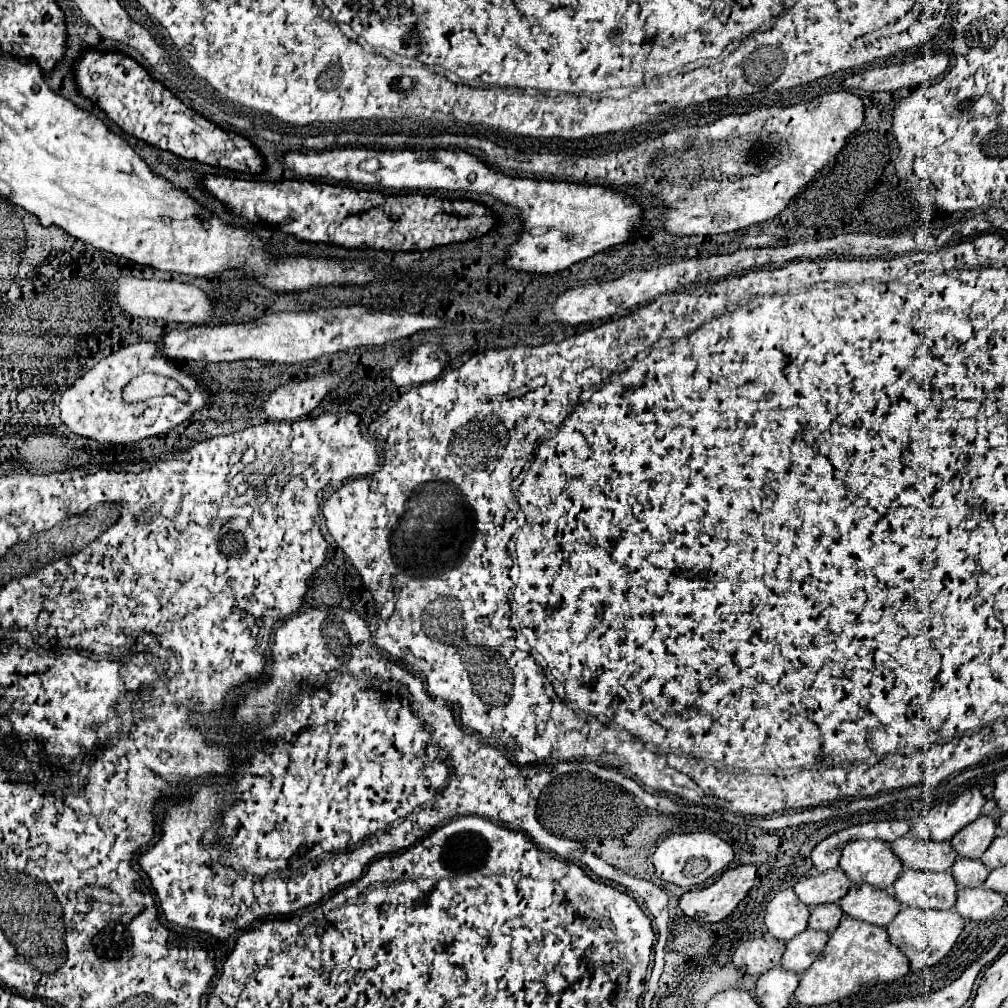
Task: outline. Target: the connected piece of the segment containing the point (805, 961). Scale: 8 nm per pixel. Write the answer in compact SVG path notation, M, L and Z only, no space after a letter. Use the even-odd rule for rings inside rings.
M804 930L796 938L786 944L786 952L782 956L782 968L802 974L824 950L828 942L828 934L816 930Z

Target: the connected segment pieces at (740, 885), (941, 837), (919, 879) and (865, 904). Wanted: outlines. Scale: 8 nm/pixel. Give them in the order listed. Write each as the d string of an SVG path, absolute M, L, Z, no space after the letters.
M738 866L722 872L722 876L706 886L684 892L680 898L680 910L698 922L720 922L734 912L734 908L746 898L756 878L756 866Z
M980 788L966 790L952 802L942 802L930 810L920 812L920 822L928 826L928 838L936 842L950 840L966 824L974 822L980 816L980 808L986 802Z
M904 870L894 882L894 898L904 906L950 910L956 902L956 882L950 872Z
M864 882L852 884L848 894L838 900L842 912L850 918L870 922L874 926L888 926L900 912L900 904L888 896L886 890L868 886Z

